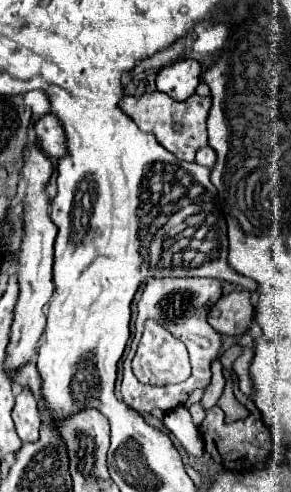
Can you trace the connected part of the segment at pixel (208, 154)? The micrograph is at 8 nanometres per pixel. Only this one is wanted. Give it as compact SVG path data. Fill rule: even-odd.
M205 147L205 149L197 151L197 159L195 159L195 163L199 163L199 165L211 169L211 167L215 165L215 161L217 161L217 153L215 153L211 147Z

